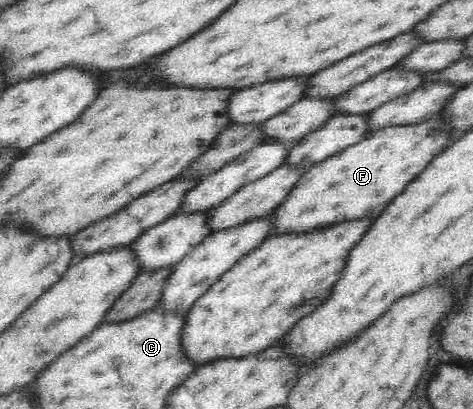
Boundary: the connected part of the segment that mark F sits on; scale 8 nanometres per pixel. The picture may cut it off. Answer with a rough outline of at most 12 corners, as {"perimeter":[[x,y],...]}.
{"perimeter":[[434,118],[304,170],[267,238],[375,219],[450,146]]}

